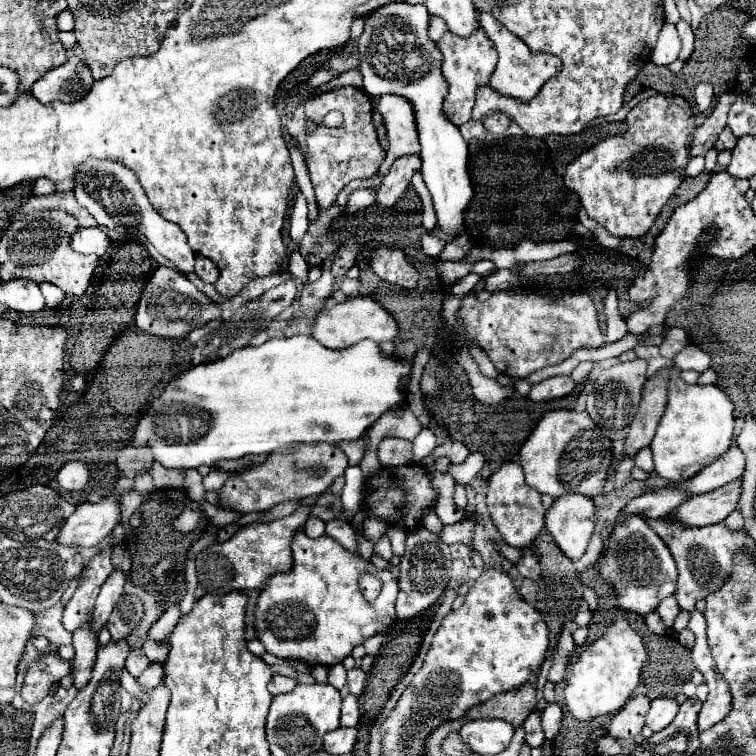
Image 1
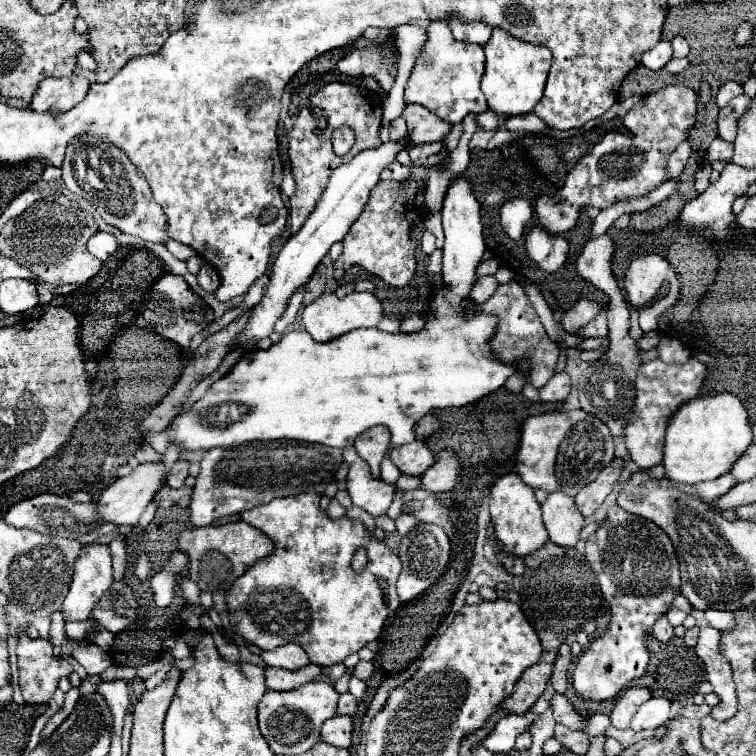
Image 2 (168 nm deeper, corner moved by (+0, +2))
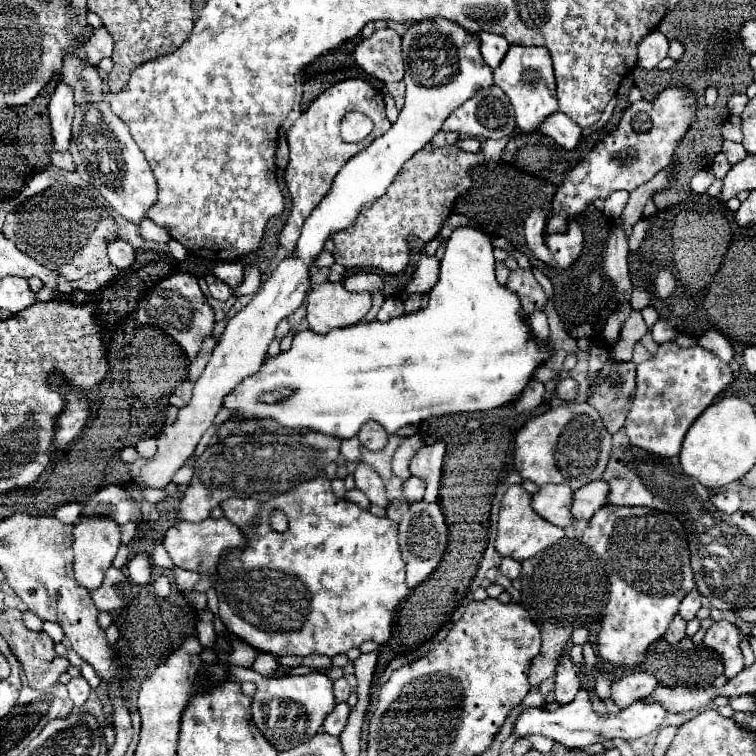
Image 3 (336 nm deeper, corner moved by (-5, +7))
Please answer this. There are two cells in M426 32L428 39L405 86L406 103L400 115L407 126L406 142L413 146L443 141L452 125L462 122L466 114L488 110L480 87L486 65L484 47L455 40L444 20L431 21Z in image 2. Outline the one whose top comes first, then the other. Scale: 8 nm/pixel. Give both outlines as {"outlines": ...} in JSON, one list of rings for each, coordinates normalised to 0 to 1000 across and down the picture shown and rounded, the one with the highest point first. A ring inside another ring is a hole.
{"outlines":[[[[587,26],[570,28],[563,42],[566,42],[565,56],[549,79],[544,101],[536,114],[536,135],[558,138],[571,151],[595,161],[597,165],[611,161],[616,151],[646,146],[635,115],[643,86],[640,62],[631,57],[602,53]]],[[[536,136],[529,153],[538,167],[537,188],[546,193],[586,187],[598,169],[558,138]]]]}

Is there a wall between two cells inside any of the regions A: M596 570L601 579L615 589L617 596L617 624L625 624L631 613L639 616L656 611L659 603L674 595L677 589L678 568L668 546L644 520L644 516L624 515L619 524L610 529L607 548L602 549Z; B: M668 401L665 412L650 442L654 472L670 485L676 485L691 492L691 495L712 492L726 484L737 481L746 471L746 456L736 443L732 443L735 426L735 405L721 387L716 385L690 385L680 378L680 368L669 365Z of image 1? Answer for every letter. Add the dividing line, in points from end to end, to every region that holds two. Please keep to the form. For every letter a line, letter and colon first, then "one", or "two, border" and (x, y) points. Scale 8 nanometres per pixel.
A: one
B: two, border (732, 443), (727, 451), (703, 467), (693, 477), (675, 484)

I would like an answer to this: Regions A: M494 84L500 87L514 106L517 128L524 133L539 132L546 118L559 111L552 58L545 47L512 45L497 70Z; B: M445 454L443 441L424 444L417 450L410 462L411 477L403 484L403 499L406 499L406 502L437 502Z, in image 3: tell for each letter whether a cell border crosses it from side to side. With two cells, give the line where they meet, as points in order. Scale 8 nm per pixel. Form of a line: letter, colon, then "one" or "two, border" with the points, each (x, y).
A: one
B: two, border (411, 476), (417, 476), (423, 482), (423, 499)

